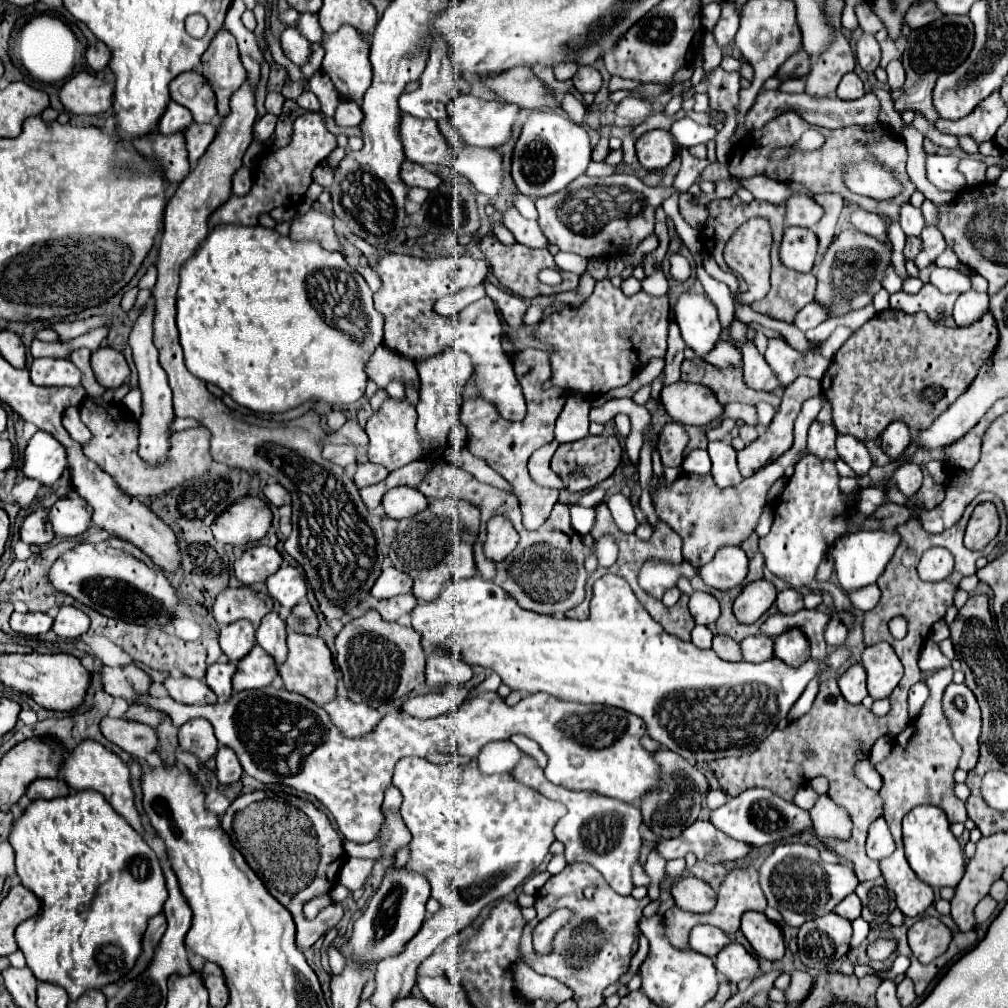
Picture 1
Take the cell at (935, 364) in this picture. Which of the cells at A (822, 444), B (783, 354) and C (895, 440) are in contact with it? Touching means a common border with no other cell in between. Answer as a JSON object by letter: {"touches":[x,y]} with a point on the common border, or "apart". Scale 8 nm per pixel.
{"A":{"touches":[835,428]},"B":{"touches":[826,369]},"C":{"touches":[893,422]}}

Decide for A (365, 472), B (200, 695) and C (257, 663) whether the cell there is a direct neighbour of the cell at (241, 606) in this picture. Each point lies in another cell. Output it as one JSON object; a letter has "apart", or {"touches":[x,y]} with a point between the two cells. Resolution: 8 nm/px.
{"A":"apart","B":"apart","C":"apart"}

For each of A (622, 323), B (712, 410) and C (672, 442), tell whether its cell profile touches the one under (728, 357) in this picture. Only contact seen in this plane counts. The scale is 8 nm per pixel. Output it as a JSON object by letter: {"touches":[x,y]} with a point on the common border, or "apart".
{"A":"apart","B":"apart","C":"apart"}

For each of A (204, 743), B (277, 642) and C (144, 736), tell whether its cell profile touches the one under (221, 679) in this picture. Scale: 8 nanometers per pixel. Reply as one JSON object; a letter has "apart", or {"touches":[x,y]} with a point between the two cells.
{"A":"apart","B":"apart","C":"apart"}

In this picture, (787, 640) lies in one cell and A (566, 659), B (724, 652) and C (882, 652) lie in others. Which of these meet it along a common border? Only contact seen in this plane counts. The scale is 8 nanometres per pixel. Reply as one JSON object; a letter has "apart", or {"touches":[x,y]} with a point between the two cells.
{"A":{"touches":[791,665]},"B":"apart","C":"apart"}

